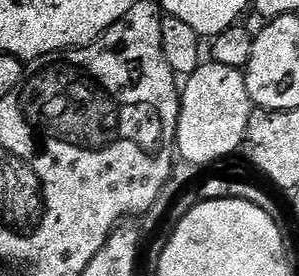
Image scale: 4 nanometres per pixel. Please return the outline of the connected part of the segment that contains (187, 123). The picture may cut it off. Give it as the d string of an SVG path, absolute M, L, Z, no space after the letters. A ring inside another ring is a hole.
M212 62L198 63L194 72L184 77L185 89L181 92L181 109L177 112L177 152L189 164L213 164L233 151L240 149L245 136L245 124L251 115L249 97L245 95L245 77L231 66Z

